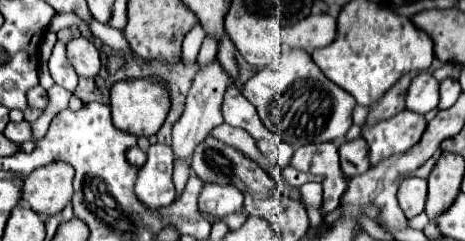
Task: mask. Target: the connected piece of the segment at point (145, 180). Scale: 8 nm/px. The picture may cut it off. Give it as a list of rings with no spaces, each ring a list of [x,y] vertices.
[[[153,143],[147,149],[147,163],[137,175],[135,197],[151,211],[163,209],[175,201],[173,187],[173,149]]]

